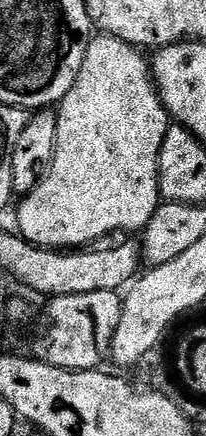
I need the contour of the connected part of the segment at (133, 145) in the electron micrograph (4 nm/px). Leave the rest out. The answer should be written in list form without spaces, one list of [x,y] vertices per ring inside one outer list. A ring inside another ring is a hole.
[[[98,35],[91,40],[80,75],[76,75],[76,83],[72,83],[72,91],[68,91],[56,109],[58,138],[54,144],[54,162],[50,171],[37,187],[19,200],[22,202],[18,205],[16,229],[34,245],[59,251],[86,247],[121,229],[145,229],[158,209],[158,160],[172,118],[154,88],[147,60],[145,63],[138,53],[141,52],[135,46],[119,37]]]

